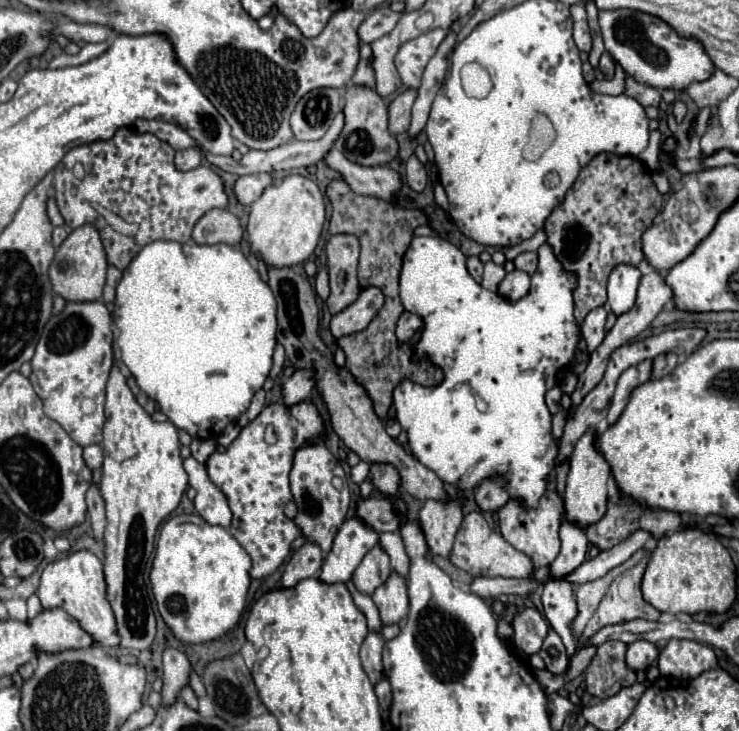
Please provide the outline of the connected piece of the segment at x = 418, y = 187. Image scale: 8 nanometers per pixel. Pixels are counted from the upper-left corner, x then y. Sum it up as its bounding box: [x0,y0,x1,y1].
[406,155,428,191]

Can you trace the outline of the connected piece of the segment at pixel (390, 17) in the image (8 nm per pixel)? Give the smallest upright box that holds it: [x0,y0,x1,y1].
[358,5,402,43]

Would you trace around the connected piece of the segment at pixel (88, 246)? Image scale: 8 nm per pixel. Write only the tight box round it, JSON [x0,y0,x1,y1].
[50,225,106,301]

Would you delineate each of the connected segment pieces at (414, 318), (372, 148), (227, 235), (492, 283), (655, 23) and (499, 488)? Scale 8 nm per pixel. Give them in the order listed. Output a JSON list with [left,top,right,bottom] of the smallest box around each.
[[396,311,422,345],[334,85,398,167],[192,209,244,245],[482,261,506,291],[598,9,716,91],[474,477,510,511]]

